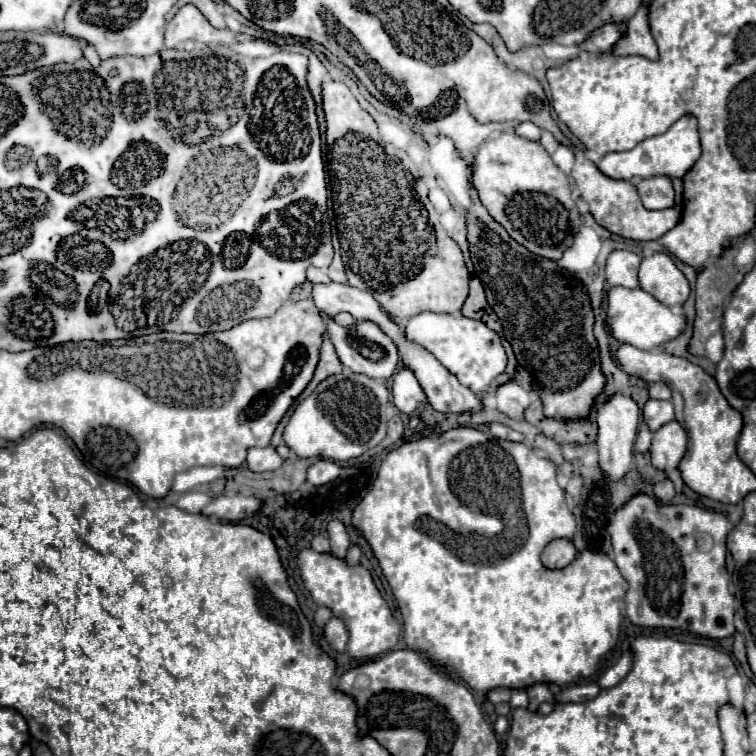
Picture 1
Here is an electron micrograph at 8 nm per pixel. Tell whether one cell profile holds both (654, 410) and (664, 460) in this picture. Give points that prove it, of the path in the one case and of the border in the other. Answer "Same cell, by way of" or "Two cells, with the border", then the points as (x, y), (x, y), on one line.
Two cells, with the border (653, 432), (658, 431), (660, 427), (663, 427), (664, 425), (666, 425), (666, 423), (670, 423), (670, 421), (676, 419)

